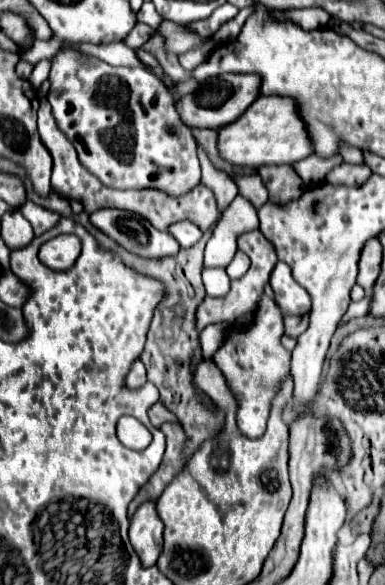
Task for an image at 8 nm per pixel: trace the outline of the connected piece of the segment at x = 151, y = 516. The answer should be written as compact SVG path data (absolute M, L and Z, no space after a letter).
M154 501L140 505L130 519L130 543L140 557L142 567L156 565L162 551L162 521L154 511Z

